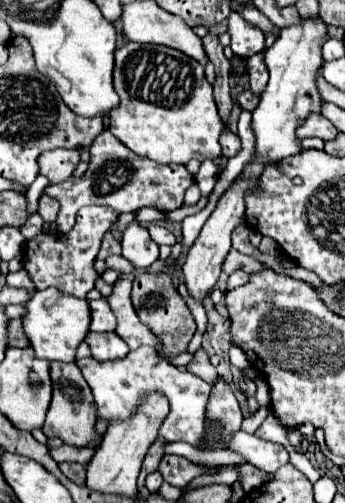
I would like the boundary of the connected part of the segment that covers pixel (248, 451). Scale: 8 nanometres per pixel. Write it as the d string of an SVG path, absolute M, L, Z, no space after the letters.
M238 430L232 436L228 448L240 452L252 466L256 466L268 474L274 474L278 468L282 468L290 460L288 452L280 444L266 442L254 434L244 432L244 430Z

